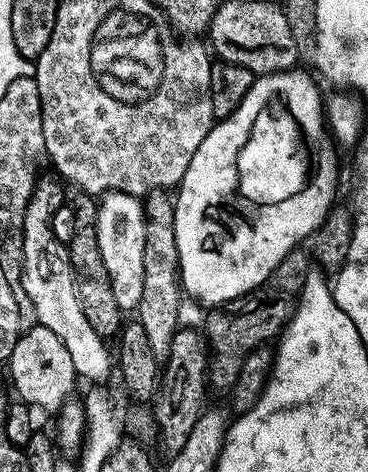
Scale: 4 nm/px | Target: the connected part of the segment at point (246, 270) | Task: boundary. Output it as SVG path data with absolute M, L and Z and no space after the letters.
M299 68L278 70L274 74L264 74L255 77L252 88L240 100L240 104L227 118L215 121L208 136L196 148L192 160L188 164L188 172L184 172L181 182L176 187L174 198L174 227L176 228L176 252L178 253L178 276L180 285L187 295L190 294L200 301L206 302L207 307L220 306L224 302L231 302L237 298L253 295L255 291L277 271L278 266L288 256L290 250L295 249L302 241L309 239L314 231L321 226L327 214L332 209L334 185L338 182L338 170L334 167L334 150L326 139L327 119L324 117L324 96L318 91L314 78L305 74Z

